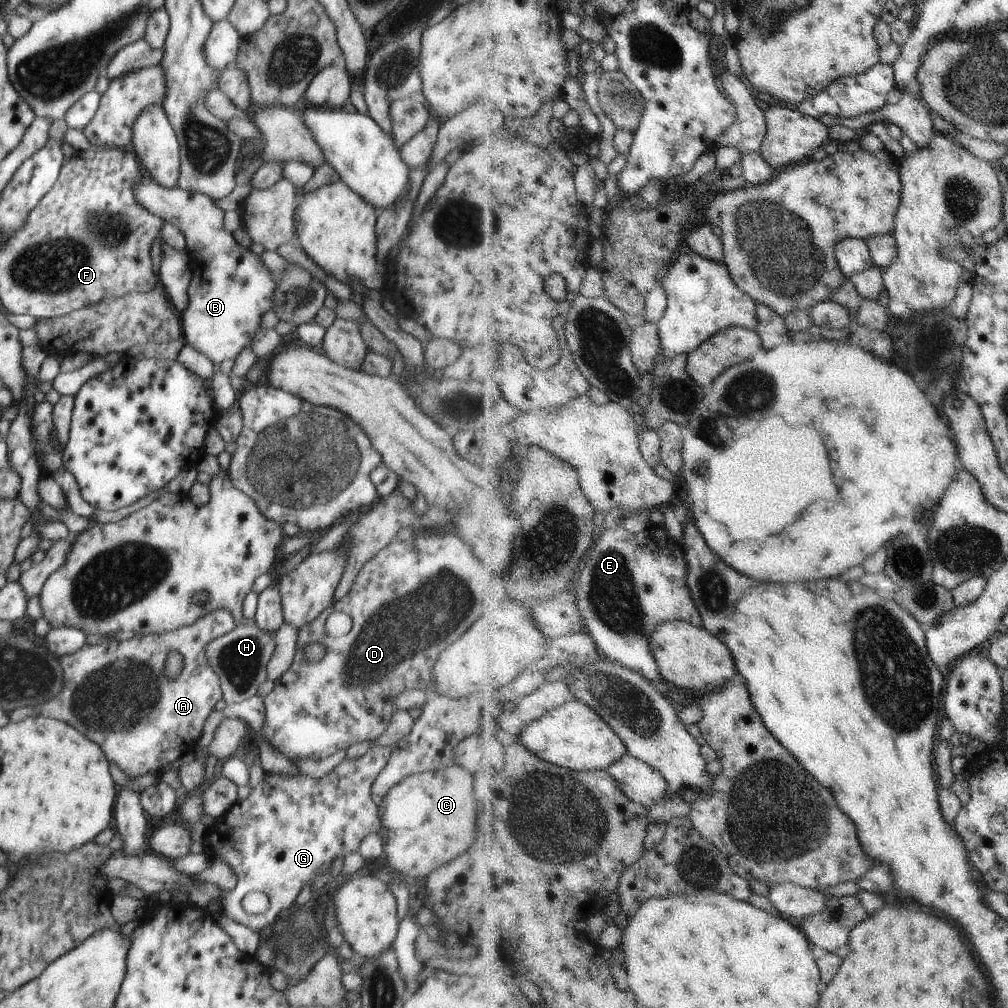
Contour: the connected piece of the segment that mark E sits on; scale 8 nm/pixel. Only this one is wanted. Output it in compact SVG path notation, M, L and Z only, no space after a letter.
M623 522L619 523L618 528L604 530L599 534L598 541L595 543L593 548L590 550L589 554L586 556L586 561L580 571L579 577L577 577L577 582L575 589L578 591L576 593L577 602L580 606L580 610L584 612L585 624L588 627L588 632L596 639L600 650L602 650L603 655L612 661L620 661L623 665L628 668L633 668L636 672L642 673L649 681L660 682L664 675L660 672L660 666L658 666L658 658L654 654L654 648L652 648L652 636L658 632L660 624L669 622L670 620L684 620L692 622L698 626L705 626L704 617L702 612L698 608L698 603L694 600L694 595L690 584L688 584L688 560L686 560L686 551L684 543L674 539L670 536L670 532L666 529L666 526L657 526L653 524L648 530L640 532L636 536L632 535L632 532L624 525Z

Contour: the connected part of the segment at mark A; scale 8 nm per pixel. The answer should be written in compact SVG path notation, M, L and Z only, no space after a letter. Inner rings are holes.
M214 610L194 621L190 626L164 634L134 635L129 640L108 640L101 644L84 644L78 652L59 657L64 673L64 688L58 696L42 702L38 706L17 708L9 713L9 720L20 722L37 714L70 724L77 728L102 748L109 762L118 764L125 776L138 778L147 772L155 773L166 768L177 758L189 756L195 751L198 738L202 734L204 721L214 710L216 703L223 698L219 676L208 664L206 646L214 638L224 636L236 628L234 617L227 610ZM176 651L182 656L184 666L178 678L168 680L164 674L164 664L169 652Z

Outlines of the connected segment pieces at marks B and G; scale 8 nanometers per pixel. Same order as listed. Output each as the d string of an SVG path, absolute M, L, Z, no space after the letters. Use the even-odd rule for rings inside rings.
M144 173L145 175L142 180L138 180L134 186L132 186L132 190L134 190L134 198L136 198L136 202L142 206L142 208L146 208L150 214L154 214L154 216L160 216L164 221L170 222L170 224L174 224L182 234L185 236L185 242L187 251L189 251L192 256L194 256L194 260L198 260L200 262L200 266L202 268L198 268L198 272L194 272L194 276L202 276L203 280L200 284L192 284L190 286L190 304L189 304L189 297L188 297L188 306L186 306L186 310L180 314L181 318L181 325L183 330L182 340L184 344L188 344L192 346L194 350L204 354L210 361L218 368L221 362L228 358L234 358L237 356L241 350L243 350L246 346L250 345L252 342L252 338L256 335L256 333L261 329L261 321L264 314L269 311L274 312L274 292L276 292L276 275L272 270L270 270L265 264L264 260L260 258L259 254L253 253L250 248L245 248L241 246L236 240L232 233L228 232L226 228L224 228L224 217L225 211L219 208L213 199L210 198L207 194L200 193L200 192L192 192L187 190L182 190L177 186L174 188L164 188L160 186L160 184L156 183L151 179L151 177Z
M376 746L356 760L346 757L320 780L301 773L290 778L266 772L261 782L251 788L252 791L245 800L234 803L222 818L208 827L203 842L205 853L208 853L212 860L222 858L238 879L236 889L230 892L222 891L221 912L230 920L254 931L271 926L279 912L294 906L296 897L306 884L319 882L320 876L329 872L336 858L346 858L346 854L358 851L362 840L369 834L380 834L381 812L380 807L371 799L371 788L378 774L388 764L392 749L392 746ZM254 891L263 892L268 896L269 907L260 914L243 913L242 900L246 894Z

